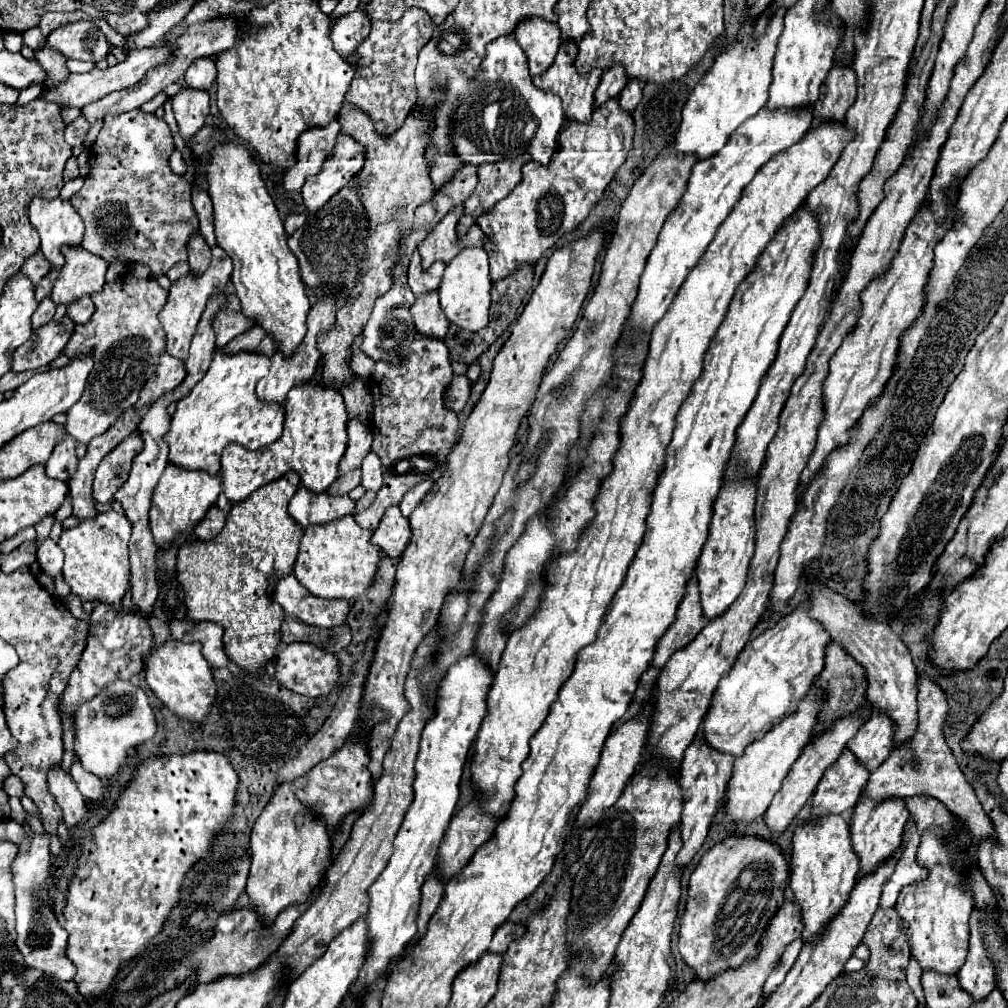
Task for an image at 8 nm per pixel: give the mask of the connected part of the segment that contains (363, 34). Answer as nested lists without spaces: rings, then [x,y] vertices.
[[[353,10],[349,14],[343,14],[333,20],[331,40],[335,44],[335,52],[341,54],[341,58],[349,58],[355,54],[359,42],[367,38],[371,30],[371,20],[367,18],[365,10]]]

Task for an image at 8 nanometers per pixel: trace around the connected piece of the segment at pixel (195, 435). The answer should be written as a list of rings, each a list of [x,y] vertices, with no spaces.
[[[215,352],[211,366],[203,380],[191,390],[189,396],[177,402],[171,420],[171,430],[165,434],[169,444],[169,462],[185,470],[205,470],[219,474],[221,452],[231,442],[241,442],[247,450],[259,450],[281,438],[285,410],[283,404],[263,402],[255,394],[261,374],[269,372],[271,360],[257,352],[237,352],[225,356]]]

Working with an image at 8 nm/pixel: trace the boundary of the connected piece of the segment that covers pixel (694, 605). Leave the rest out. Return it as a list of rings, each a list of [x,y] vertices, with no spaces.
[[[691,578],[685,586],[685,594],[679,602],[675,622],[667,628],[663,638],[659,640],[653,656],[653,666],[663,668],[671,654],[677,650],[685,648],[695,636],[703,630],[705,620],[703,620],[703,610],[699,604],[699,588],[697,588],[697,578]]]

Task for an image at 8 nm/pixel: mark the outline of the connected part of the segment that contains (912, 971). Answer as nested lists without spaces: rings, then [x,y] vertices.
[[[913,956],[910,957],[906,974],[907,974],[907,983],[913,990],[913,993],[918,1000],[918,1003],[922,1006],[925,1006],[926,1005],[925,998],[920,983],[922,970],[921,967],[919,966],[919,963],[913,958]]]

